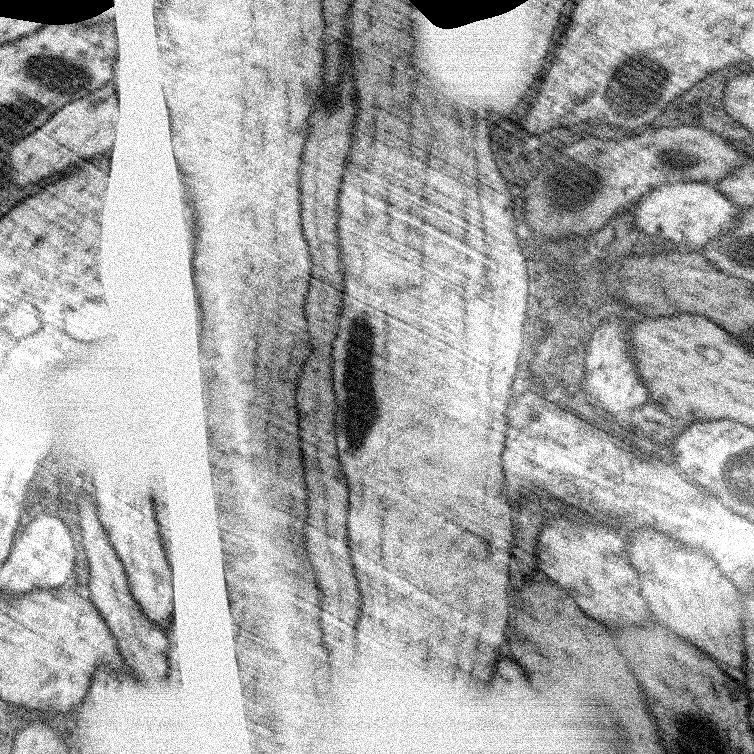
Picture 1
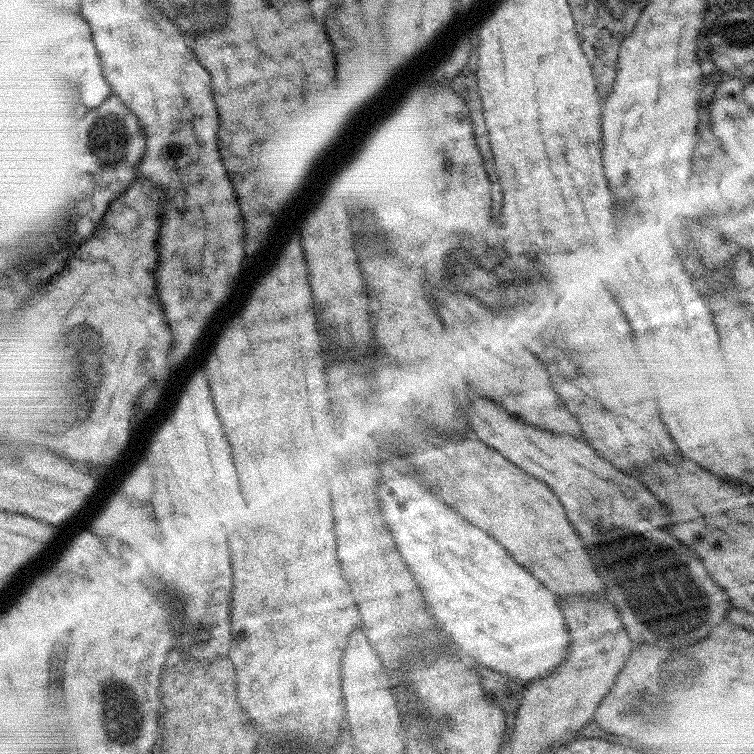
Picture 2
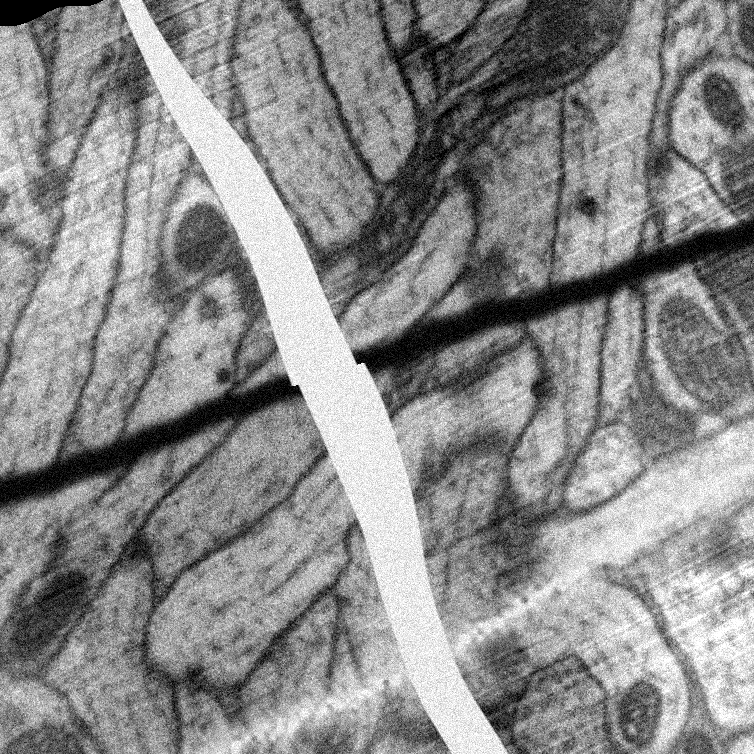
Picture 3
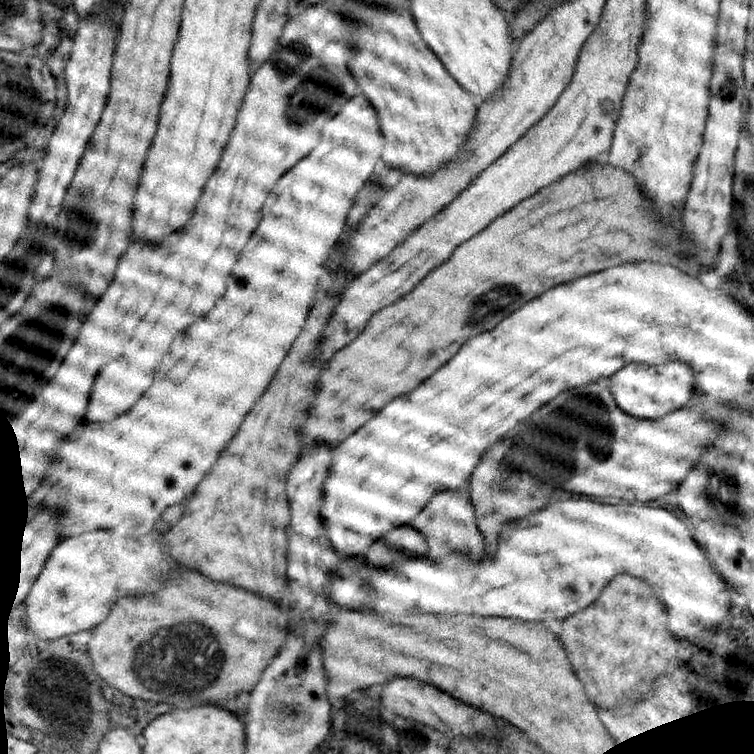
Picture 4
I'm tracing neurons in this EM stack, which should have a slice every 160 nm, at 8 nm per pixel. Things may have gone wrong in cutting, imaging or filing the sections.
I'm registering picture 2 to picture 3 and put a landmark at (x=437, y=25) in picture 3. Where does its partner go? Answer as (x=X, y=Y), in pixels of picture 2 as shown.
(x=330, y=3)

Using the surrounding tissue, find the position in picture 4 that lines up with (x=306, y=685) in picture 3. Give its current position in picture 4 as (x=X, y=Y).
(x=418, y=580)

